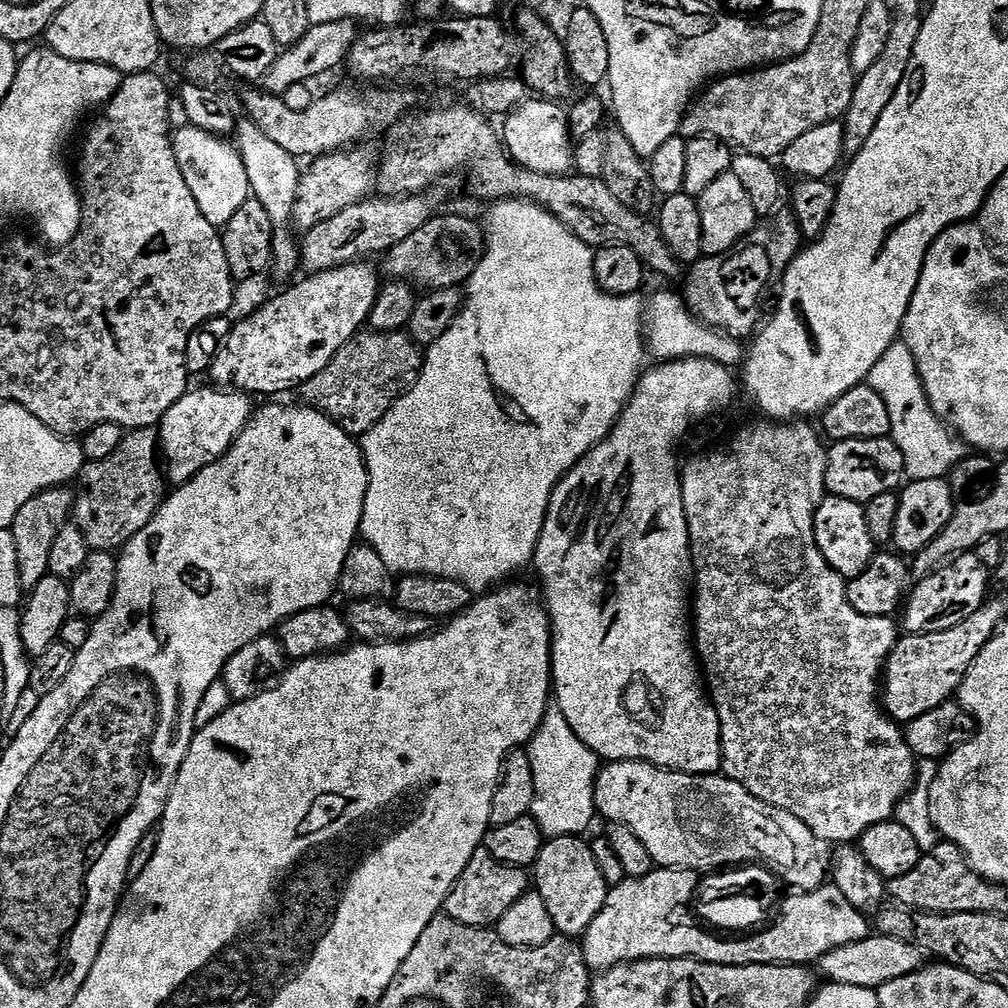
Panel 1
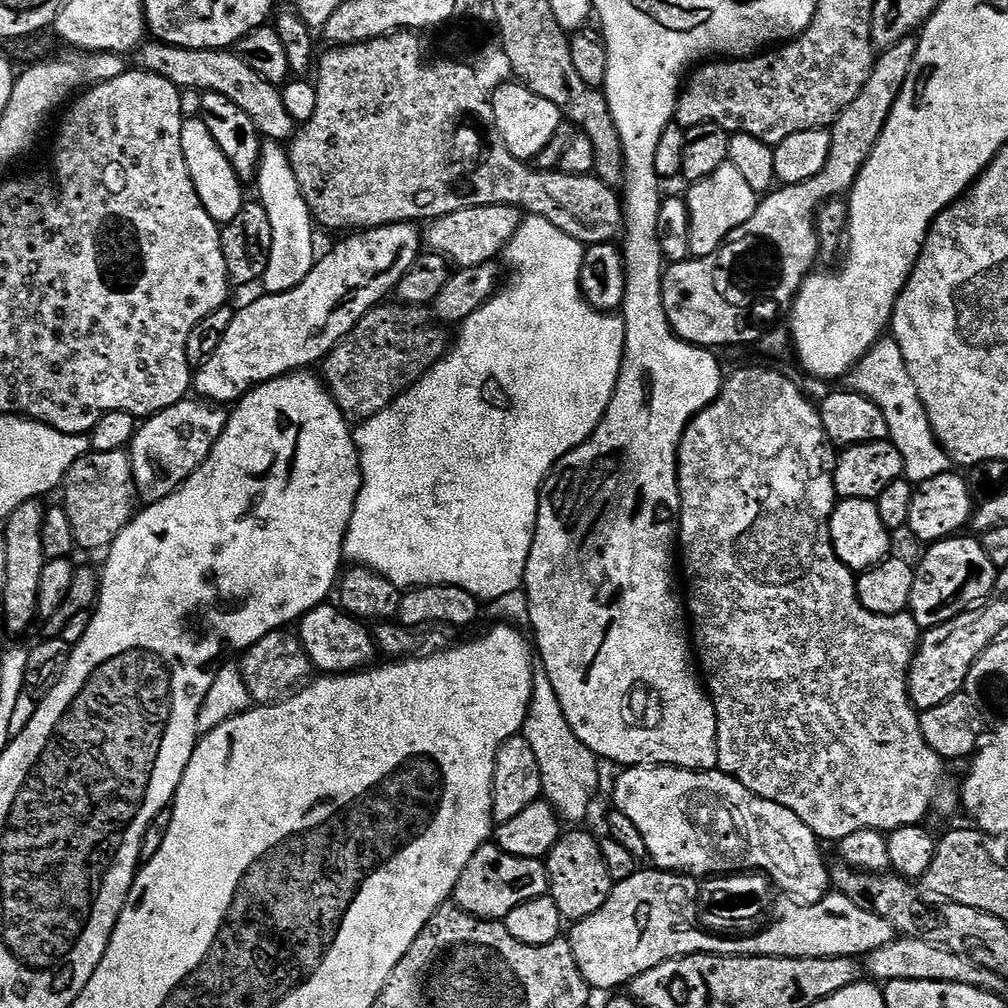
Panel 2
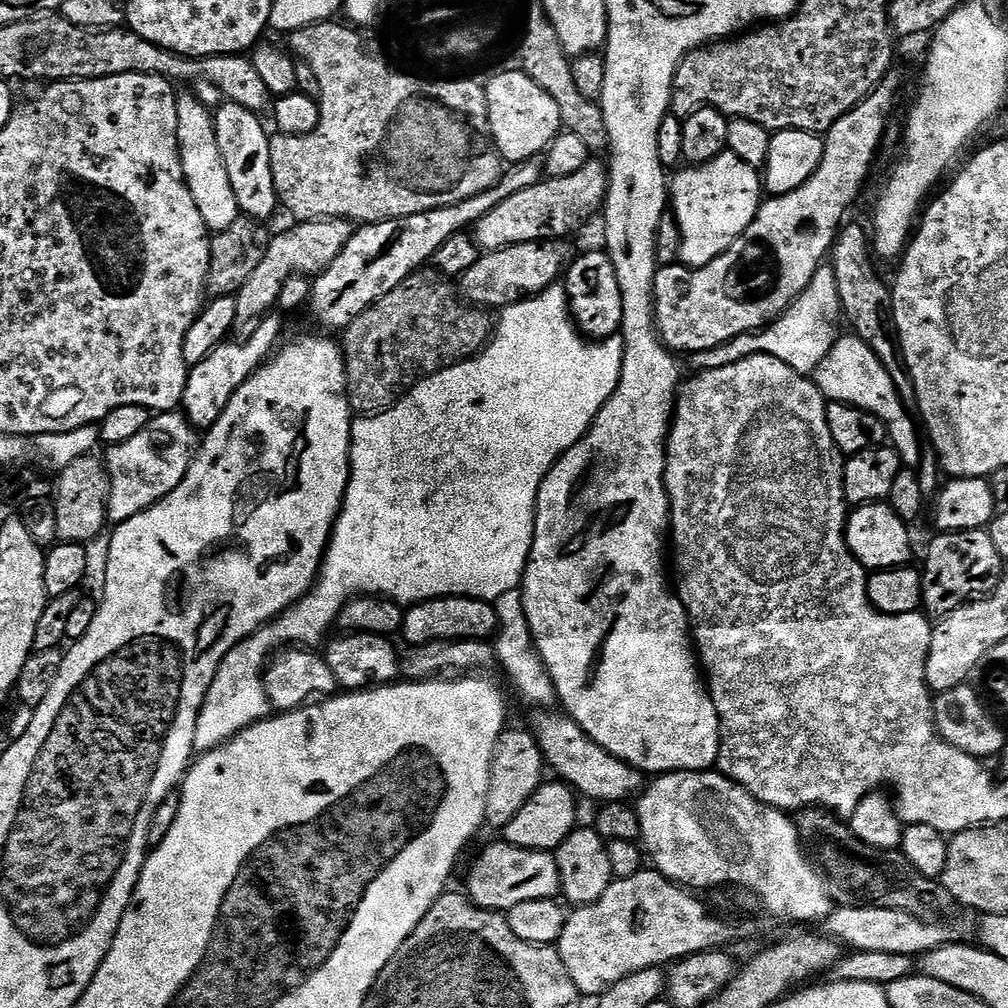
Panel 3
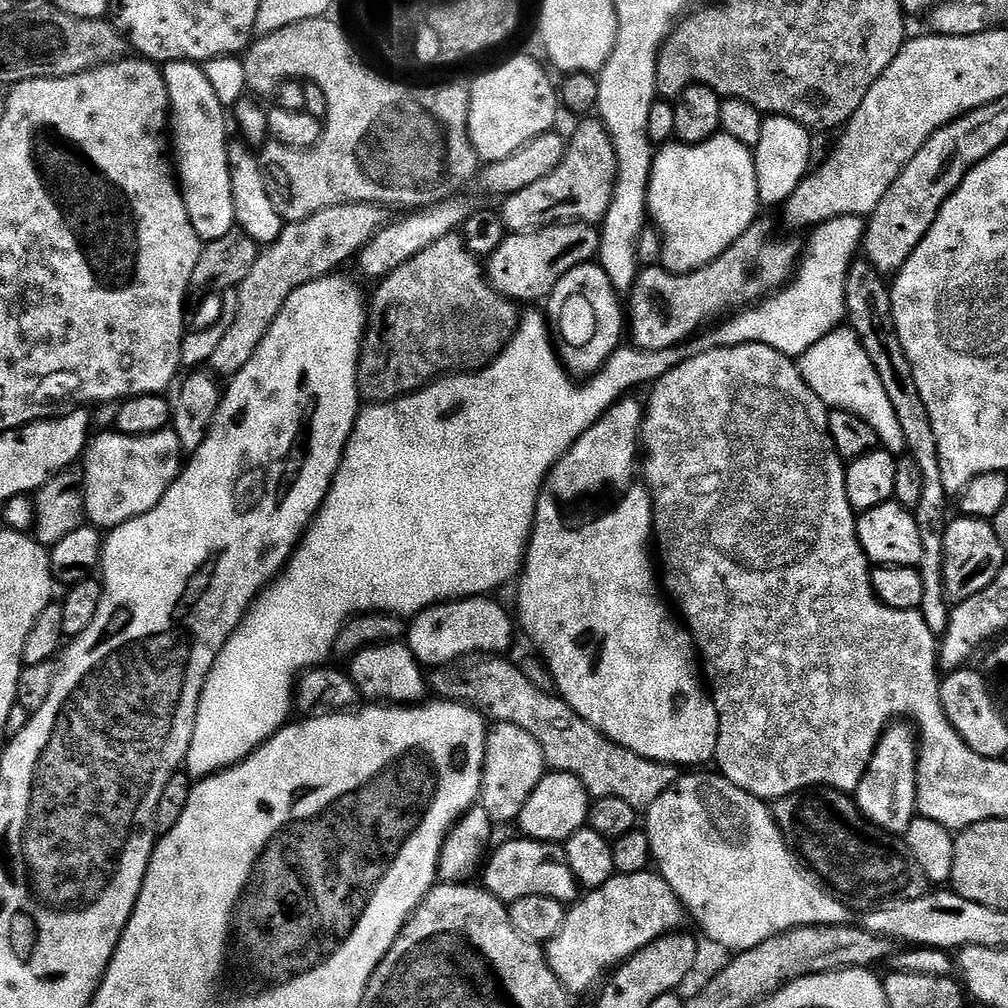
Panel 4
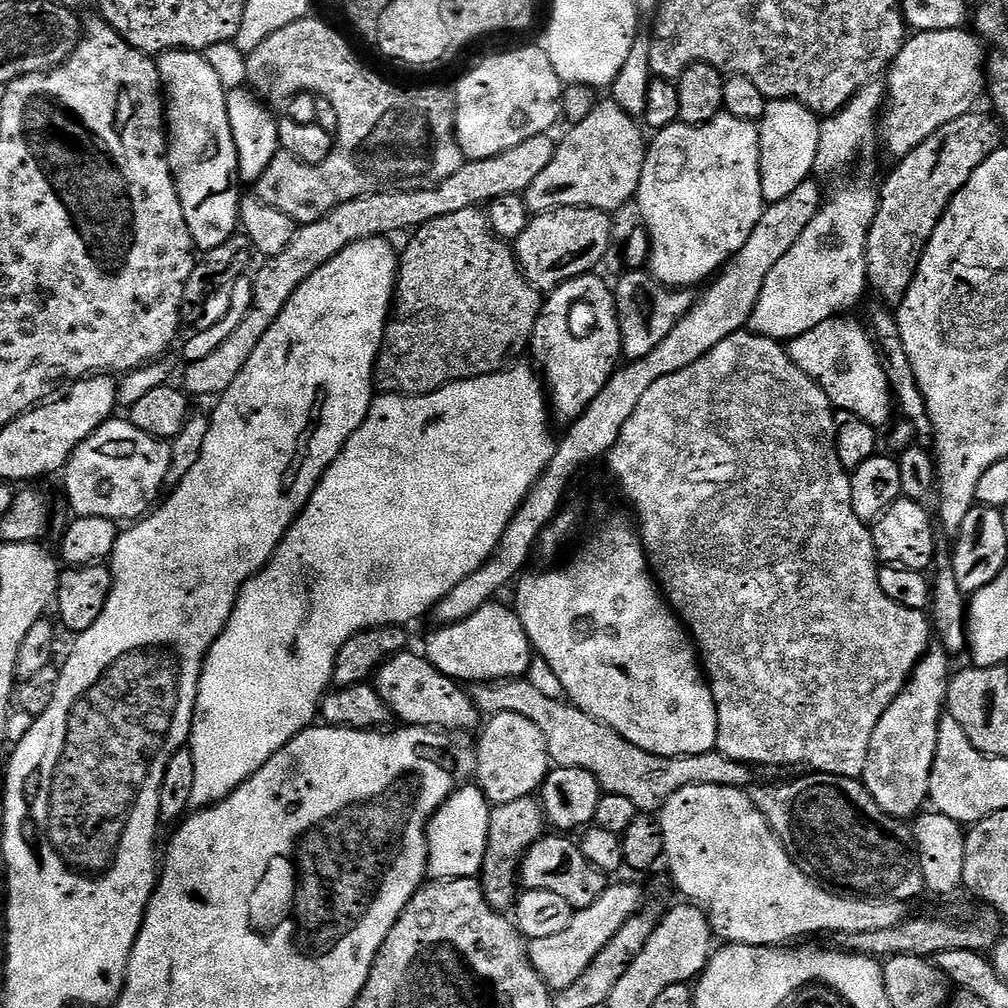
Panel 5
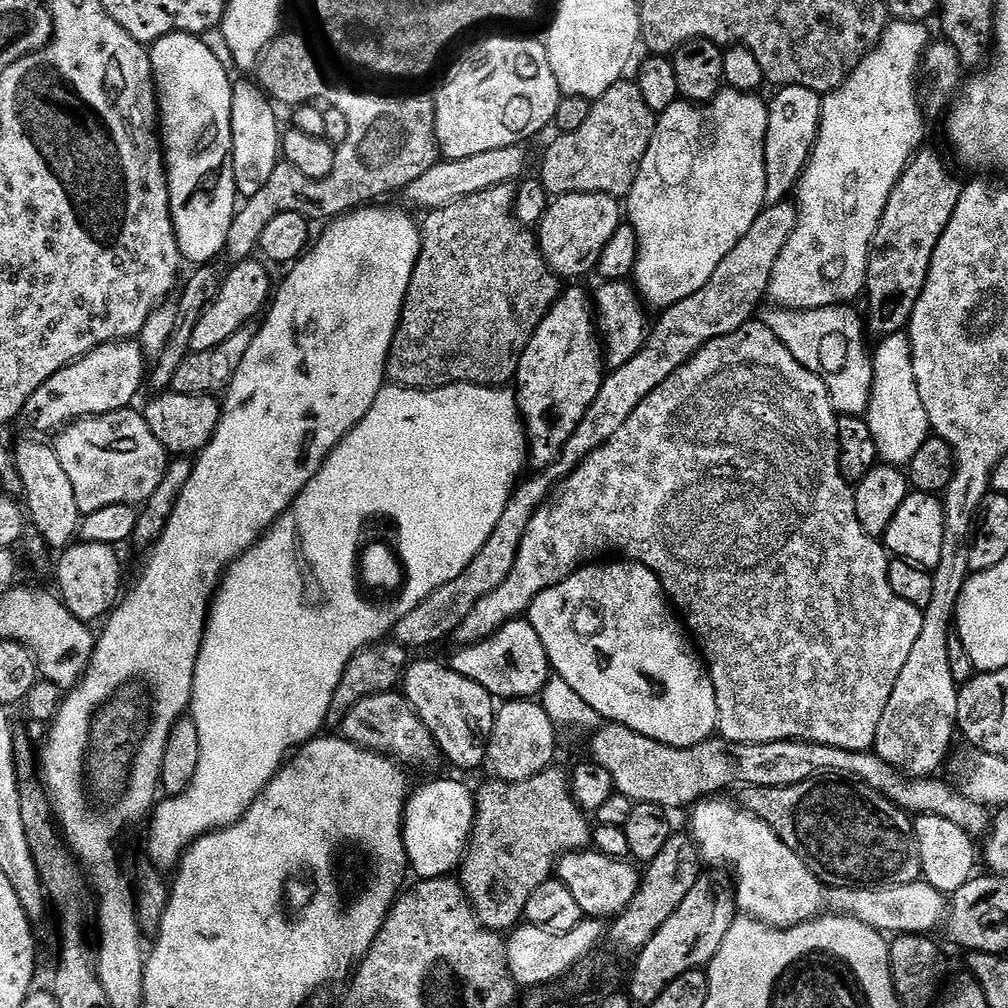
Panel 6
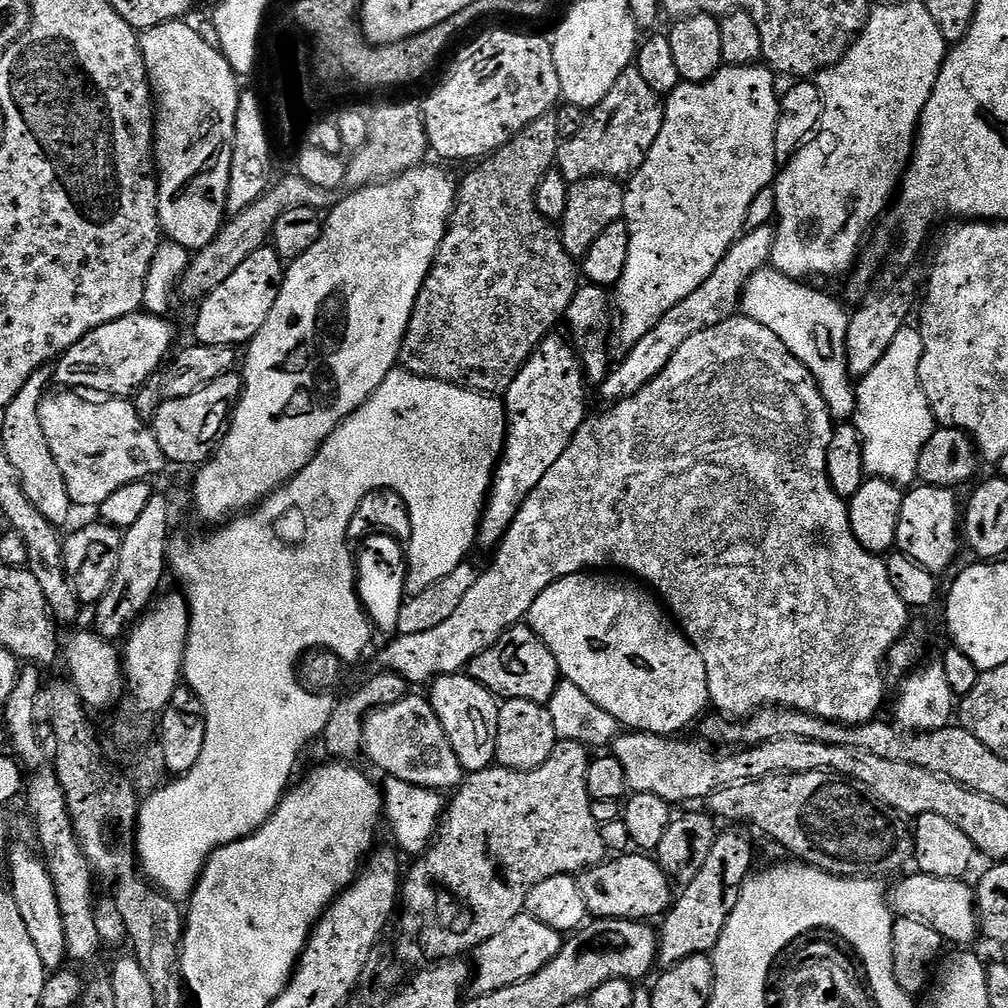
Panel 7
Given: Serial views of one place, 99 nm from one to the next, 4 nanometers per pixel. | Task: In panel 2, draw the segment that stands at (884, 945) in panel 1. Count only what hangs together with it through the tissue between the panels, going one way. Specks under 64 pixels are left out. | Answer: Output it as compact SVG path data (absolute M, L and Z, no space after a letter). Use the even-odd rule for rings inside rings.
M897 938L886 946L869 952L866 957L866 972L873 981L887 982L890 980L917 980L918 982L958 982L981 988L987 992L1003 993L1005 981L997 972L991 972L976 965L969 956L954 954L942 944L931 944L925 940Z

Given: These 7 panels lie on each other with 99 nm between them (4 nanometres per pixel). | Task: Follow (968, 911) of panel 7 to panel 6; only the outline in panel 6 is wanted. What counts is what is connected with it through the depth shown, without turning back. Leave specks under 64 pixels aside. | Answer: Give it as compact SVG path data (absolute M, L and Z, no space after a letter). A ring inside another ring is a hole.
M704 798L699 801L691 809L692 812L692 829L690 835L692 843L696 845L697 853L705 865L720 866L716 864L725 864L730 871L736 872L736 884L734 883L734 895L736 897L737 909L747 919L756 920L759 924L767 924L769 928L792 928L796 924L805 924L807 920L814 920L818 916L825 915L829 910L842 916L853 916L858 922L862 922L866 926L870 926L876 932L885 934L932 934L935 928L945 923L946 920L946 896L945 893L934 890L934 886L923 882L914 884L881 884L874 888L829 888L823 884L816 875L810 871L802 862L802 858L798 858L798 854L794 854L794 850L790 850L790 846L786 846L786 842L782 842L782 838L778 838L778 834L774 834L774 830L770 830L770 826L766 826L766 822L762 822L756 816L751 816L749 812L741 810L735 803L727 804L724 798Z

